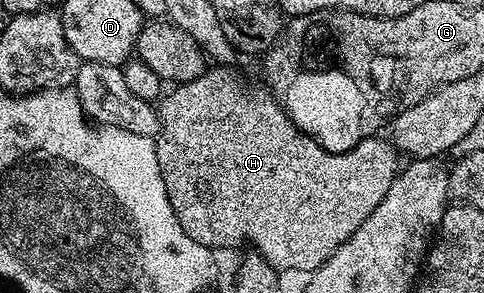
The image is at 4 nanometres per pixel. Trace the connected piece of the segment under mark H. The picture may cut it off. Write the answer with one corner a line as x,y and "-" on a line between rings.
211,67
200,78
171,87
161,97
160,123
156,133
156,143
160,174
164,178
164,190
168,194
168,202
174,211
174,219
180,222
182,232
188,234
188,238
200,242
207,250
230,248
233,244
242,244
247,240
254,247
251,249
257,255
265,258
272,267
283,273
294,271
309,274
315,272
345,240
352,238
352,234
358,229
360,222
364,222
364,218
368,218
368,214
372,214
372,210
376,210
376,206
380,206
384,194
388,194
388,186
392,186
395,176
400,171
399,153
393,143
386,138
361,140
356,147
347,152
324,150
315,137
302,132
292,123
290,113
274,99
265,87
245,88
232,73
234,72
225,67

